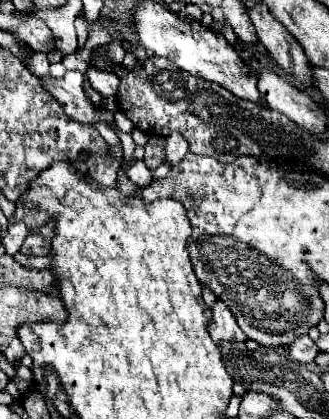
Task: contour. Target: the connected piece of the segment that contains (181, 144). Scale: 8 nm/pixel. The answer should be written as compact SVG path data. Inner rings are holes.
M172 132L168 138L166 138L166 162L168 164L178 164L188 152L188 142L182 134L178 132Z

